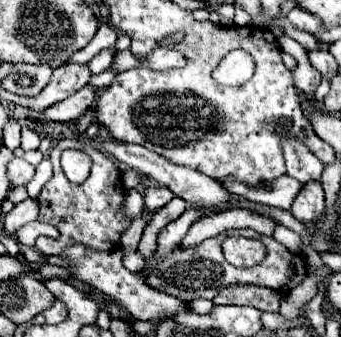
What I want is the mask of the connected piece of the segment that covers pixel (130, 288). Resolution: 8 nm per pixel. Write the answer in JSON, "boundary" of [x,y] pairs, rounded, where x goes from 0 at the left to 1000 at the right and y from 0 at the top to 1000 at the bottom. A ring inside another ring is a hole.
{"boundary":[[[202,727],[196,739],[185,739],[179,751],[179,769],[191,774],[191,798],[232,834],[255,840],[261,852],[279,852],[290,858],[296,869],[320,875],[326,887],[349,893],[390,947],[408,947],[408,953],[472,953],[478,941],[507,941],[513,929],[543,929],[554,917],[548,899],[501,881],[501,875],[484,875],[484,869],[466,869],[460,858],[443,858],[419,840],[419,828],[402,816],[402,810],[384,810],[361,792],[361,774],[355,774],[361,751],[355,739],[337,739],[337,745],[284,745],[284,739],[267,739],[255,727]]]}

